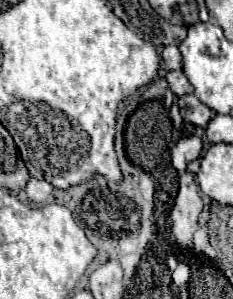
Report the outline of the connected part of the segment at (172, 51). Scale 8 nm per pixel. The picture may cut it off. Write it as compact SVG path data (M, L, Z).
M168 45L162 51L162 61L166 65L166 69L182 69L182 55L180 49L176 45Z

